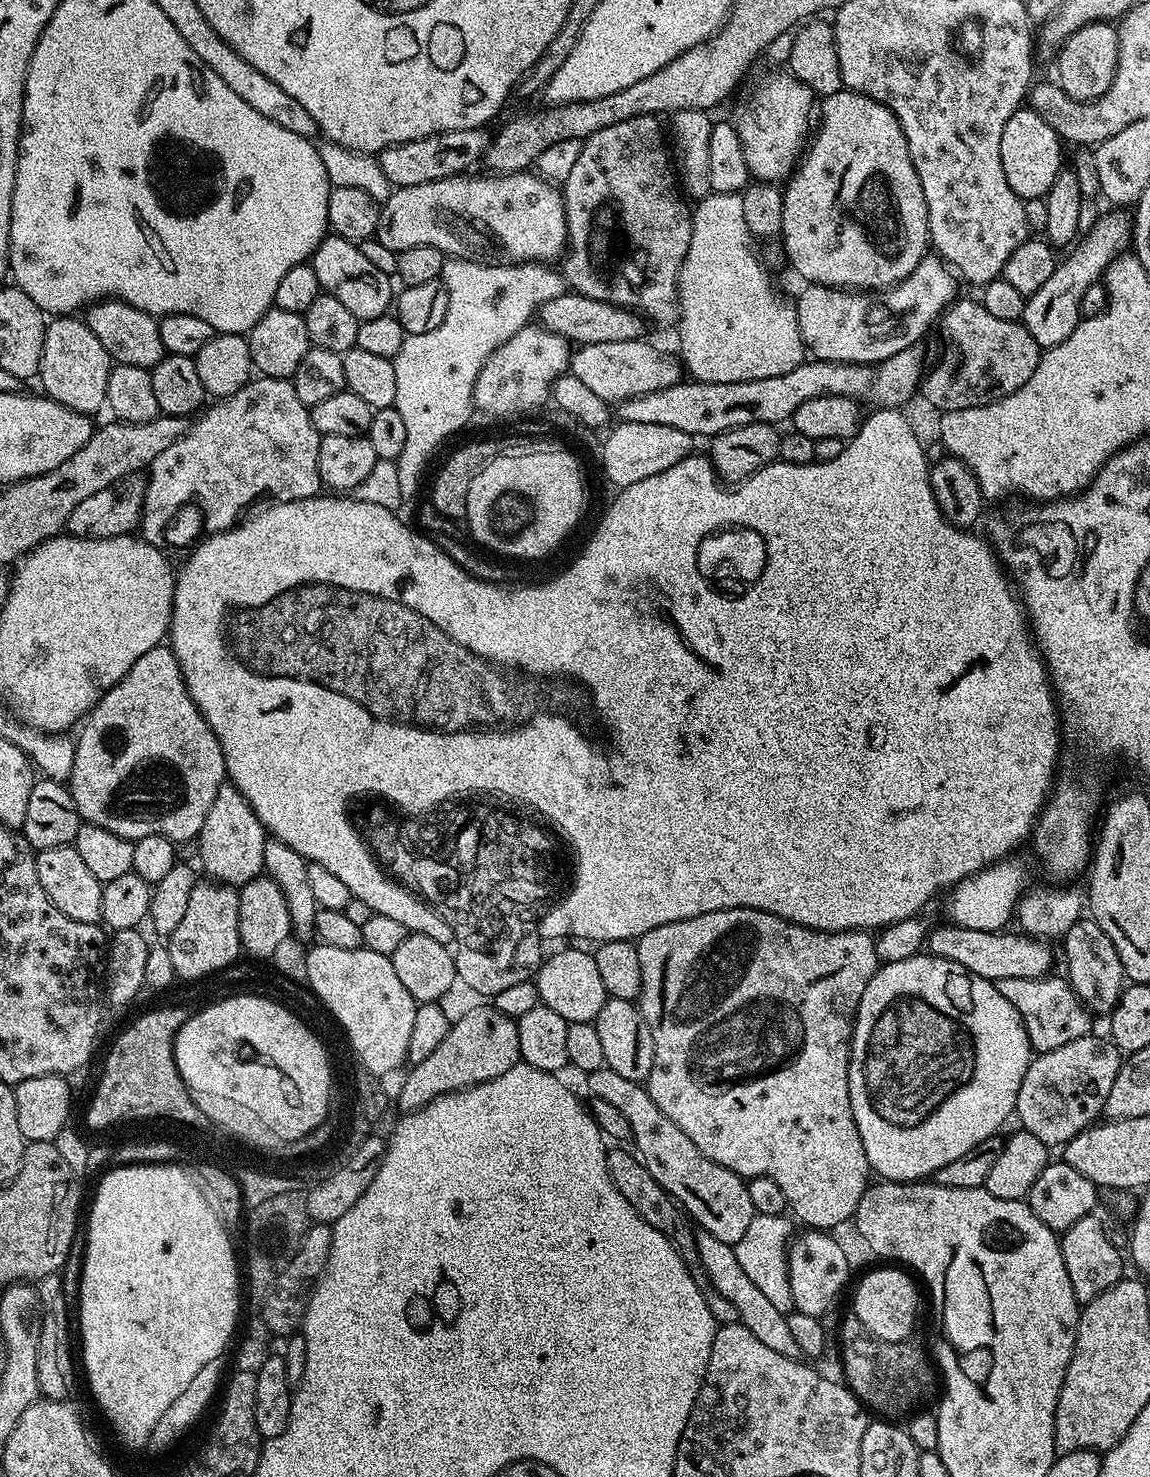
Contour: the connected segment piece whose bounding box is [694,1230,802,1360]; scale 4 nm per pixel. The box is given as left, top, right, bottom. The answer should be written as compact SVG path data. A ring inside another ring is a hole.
M700 1230L694 1236L694 1252L700 1259L700 1268L704 1271L704 1276L709 1280L711 1291L722 1294L726 1302L734 1305L734 1310L738 1310L738 1321L754 1334L754 1338L760 1339L770 1350L775 1350L791 1360L800 1360L802 1353L798 1342L794 1342L794 1334L790 1334L788 1316L780 1312L758 1291L758 1286L750 1282L750 1277L742 1271L742 1266L736 1257L736 1249L731 1244L721 1242L714 1238L714 1234Z

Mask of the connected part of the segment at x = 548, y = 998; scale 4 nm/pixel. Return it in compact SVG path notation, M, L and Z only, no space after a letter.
M564 948L547 960L548 957L539 965L534 976L540 1003L554 1010L554 1014L562 1014L562 1018L566 1018L569 1024L593 1023L606 999L595 955L591 951L583 952L580 948Z

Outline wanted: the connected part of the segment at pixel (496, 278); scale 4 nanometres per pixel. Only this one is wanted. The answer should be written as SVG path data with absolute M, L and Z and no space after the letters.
M529 262L527 264L474 264L469 263L467 266L460 266L456 276L445 275L443 277L444 285L448 291L448 309L446 310L446 318L442 318L442 326L438 326L438 330L430 330L430 334L418 334L417 336L405 335L402 342L402 350L398 350L398 354L392 360L394 366L394 379L398 386L396 391L395 408L398 414L402 414L402 423L406 426L406 446L402 446L402 454L394 461L396 468L396 484L400 487L400 496L404 500L412 500L416 496L416 487L420 484L420 471L428 464L428 459L436 452L436 447L443 442L447 436L452 436L474 413L474 405L472 403L472 391L474 390L474 382L478 378L478 370L482 370L482 366L486 362L486 358L490 358L490 354L494 350L498 350L498 346L502 346L502 342L506 342L514 334L518 334L518 330L522 330L525 324L533 317L533 314L546 302L550 302L554 298L563 296L566 291L563 275L559 271L551 272L551 267L545 266L540 262Z

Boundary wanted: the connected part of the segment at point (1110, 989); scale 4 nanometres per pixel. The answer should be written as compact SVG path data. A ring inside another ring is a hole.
M1081 916L1063 935L1062 943L1068 968L1066 978L1076 996L1091 1013L1109 1015L1123 992L1126 978L1113 942L1103 933L1096 920L1090 916Z

